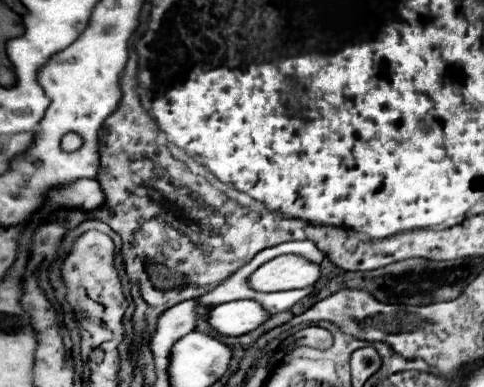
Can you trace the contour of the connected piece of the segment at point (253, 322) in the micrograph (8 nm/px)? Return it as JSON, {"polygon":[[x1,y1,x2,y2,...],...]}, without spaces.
{"polygon":[[237,300,237,302,219,304,209,314,211,326,223,336,247,334,259,328,259,324,267,322,269,318,271,314,265,312,263,306,255,300]]}

